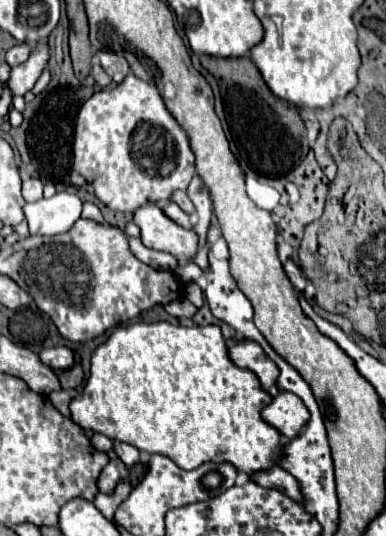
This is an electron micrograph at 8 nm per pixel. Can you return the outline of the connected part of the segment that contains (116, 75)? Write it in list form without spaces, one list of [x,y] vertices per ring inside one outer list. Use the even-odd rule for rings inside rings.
[[[97,51],[97,57],[101,61],[101,67],[105,69],[105,73],[115,81],[121,83],[125,79],[125,75],[129,73],[129,65],[125,61],[123,55],[117,53],[109,53],[109,51]]]

